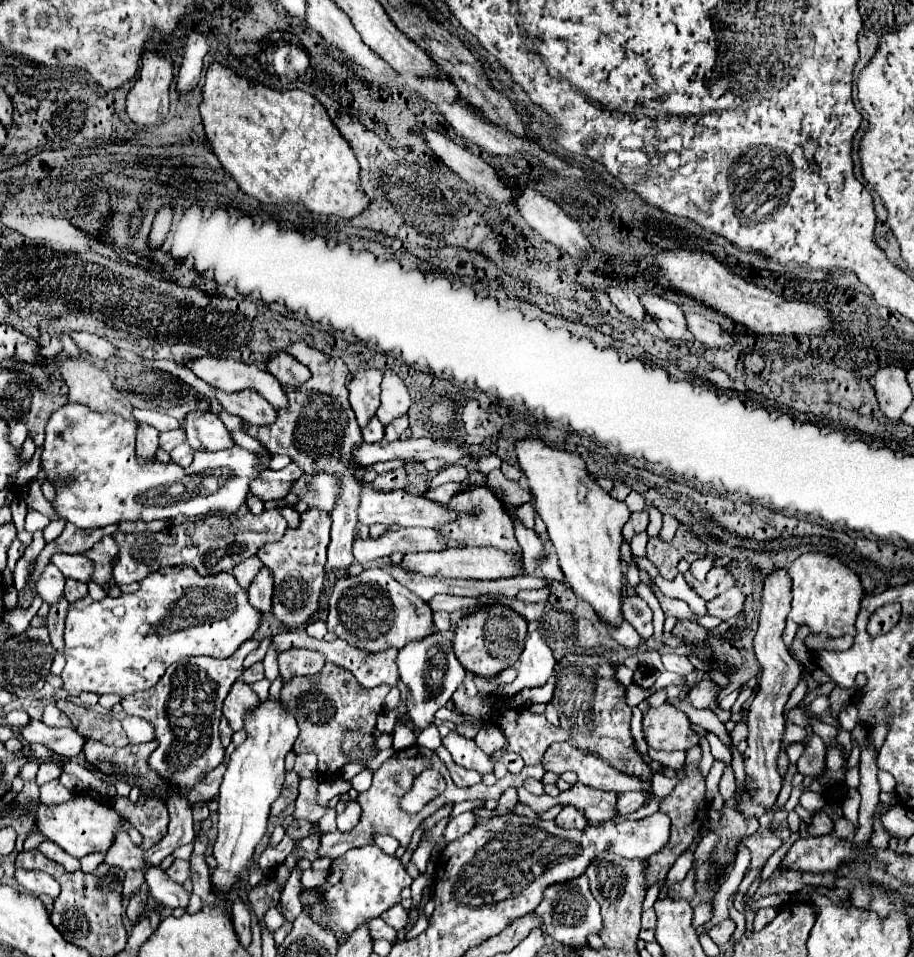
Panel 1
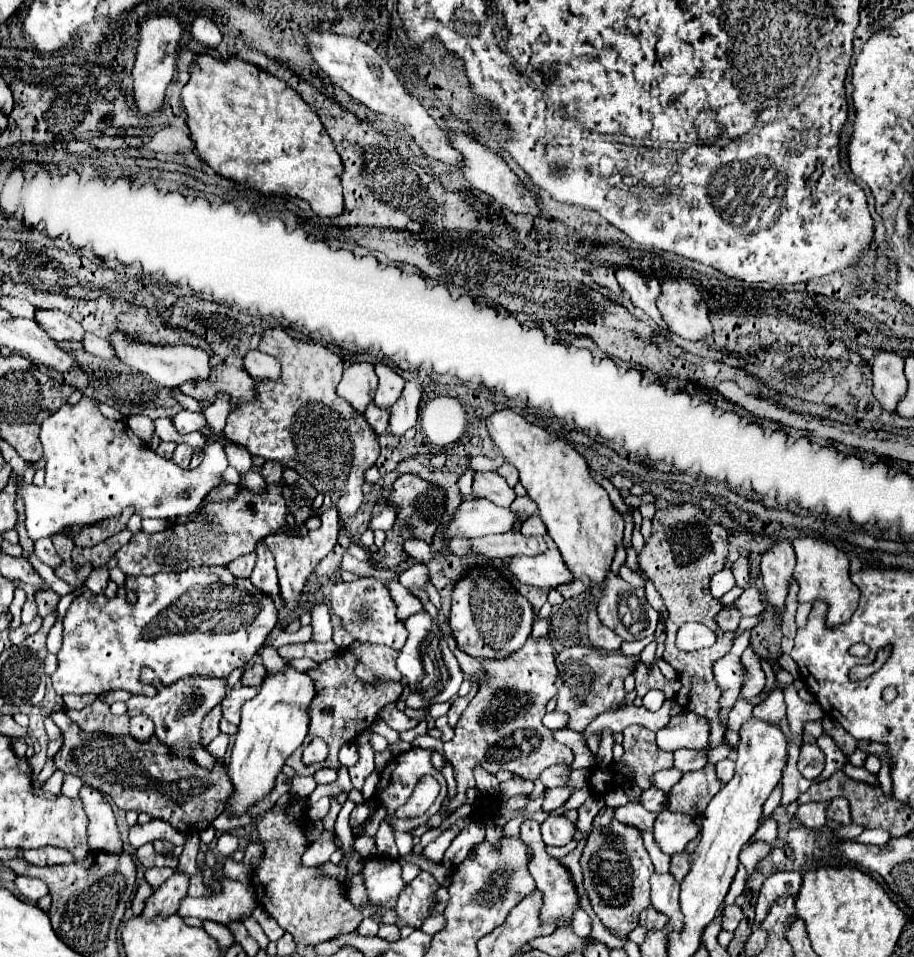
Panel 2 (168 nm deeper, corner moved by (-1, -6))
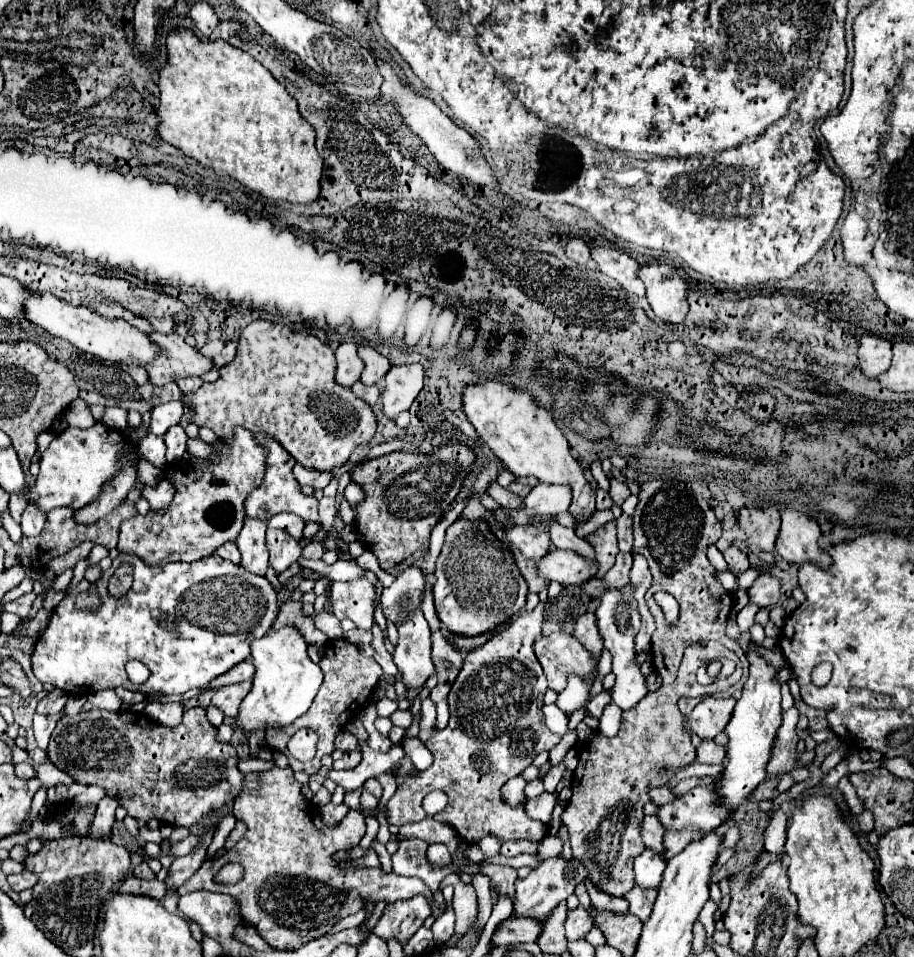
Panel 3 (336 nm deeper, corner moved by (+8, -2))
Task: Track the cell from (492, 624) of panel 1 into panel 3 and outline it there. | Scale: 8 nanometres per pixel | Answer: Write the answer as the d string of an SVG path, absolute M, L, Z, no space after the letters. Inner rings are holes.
M456 519L446 529L442 551L436 559L434 605L448 631L474 637L514 617L526 605L528 585L520 575L512 551L496 539L484 519Z

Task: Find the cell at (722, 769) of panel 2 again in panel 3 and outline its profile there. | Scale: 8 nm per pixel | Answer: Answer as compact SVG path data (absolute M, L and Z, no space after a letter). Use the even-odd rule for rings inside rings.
M702 739L700 745L696 747L696 755L700 763L710 763L710 765L718 765L724 761L726 749L722 745L718 745L712 739Z

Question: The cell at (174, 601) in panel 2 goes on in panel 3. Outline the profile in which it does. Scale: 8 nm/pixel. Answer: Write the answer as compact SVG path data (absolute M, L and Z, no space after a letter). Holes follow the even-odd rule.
M121 553L112 561L110 569L102 571L102 577L98 579L102 607L96 613L74 609L74 599L78 591L86 591L88 587L90 581L82 579L74 589L68 591L66 599L54 609L46 631L36 639L32 653L32 669L38 681L50 683L70 695L90 695L102 689L116 687L140 691L146 695L152 695L156 691L172 695L186 693L194 687L206 687L212 679L242 663L250 655L250 643L266 635L278 615L276 591L272 589L268 579L260 575L250 575L242 565L224 561L218 555L210 555L192 563L178 561L166 565L146 565L136 555ZM124 564L134 565L134 581L126 595L114 599L106 589L108 579L112 571ZM130 659L142 661L150 671L150 677L142 685L130 683L126 675L124 665Z

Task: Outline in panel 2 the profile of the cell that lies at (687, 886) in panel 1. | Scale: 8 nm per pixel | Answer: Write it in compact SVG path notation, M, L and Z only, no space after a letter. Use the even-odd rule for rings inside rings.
M677 853L671 857L671 875L675 875L675 881L683 881L683 875L687 875L687 871L691 869L689 857L685 853Z

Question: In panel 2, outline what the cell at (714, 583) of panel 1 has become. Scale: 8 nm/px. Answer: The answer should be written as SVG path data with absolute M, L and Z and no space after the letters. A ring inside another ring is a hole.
M739 557L733 567L731 567L733 575L735 575L735 581L737 581L737 587L747 587L747 581L749 581L749 569L747 569L747 559L745 557Z

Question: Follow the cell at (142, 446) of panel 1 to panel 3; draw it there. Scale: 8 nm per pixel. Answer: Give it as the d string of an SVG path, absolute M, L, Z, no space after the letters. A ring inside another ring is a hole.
M106 407L100 423L114 429L114 431L120 431L120 429L124 429L128 425L126 423L126 411L120 409L120 407Z

